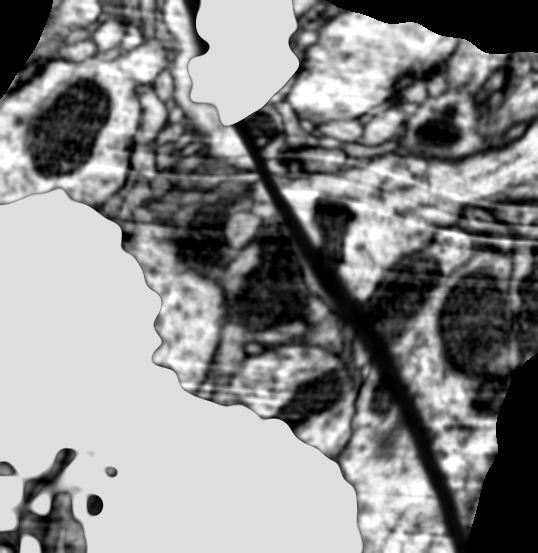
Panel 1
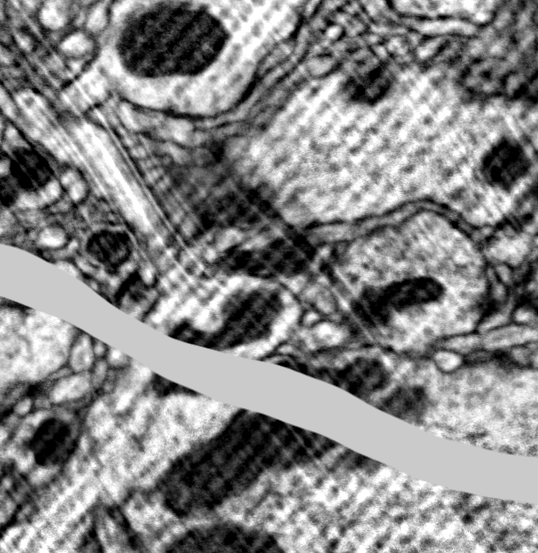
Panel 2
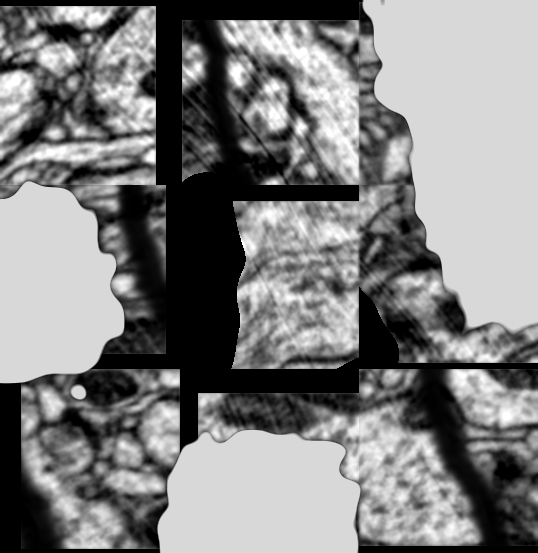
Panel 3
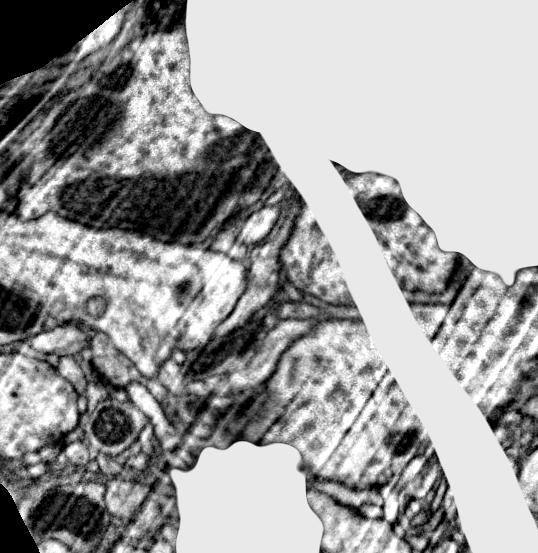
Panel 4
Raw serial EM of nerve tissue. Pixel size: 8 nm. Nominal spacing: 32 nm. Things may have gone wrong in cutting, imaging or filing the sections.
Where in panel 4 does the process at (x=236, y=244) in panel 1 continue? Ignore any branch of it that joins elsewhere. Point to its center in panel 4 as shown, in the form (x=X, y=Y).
(x=217, y=383)

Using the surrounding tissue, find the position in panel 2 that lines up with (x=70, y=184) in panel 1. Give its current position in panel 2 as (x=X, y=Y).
(x=227, y=61)

